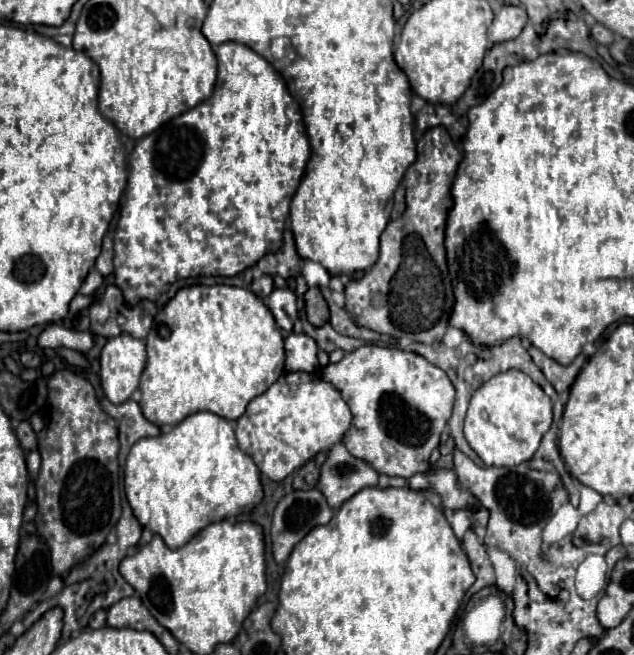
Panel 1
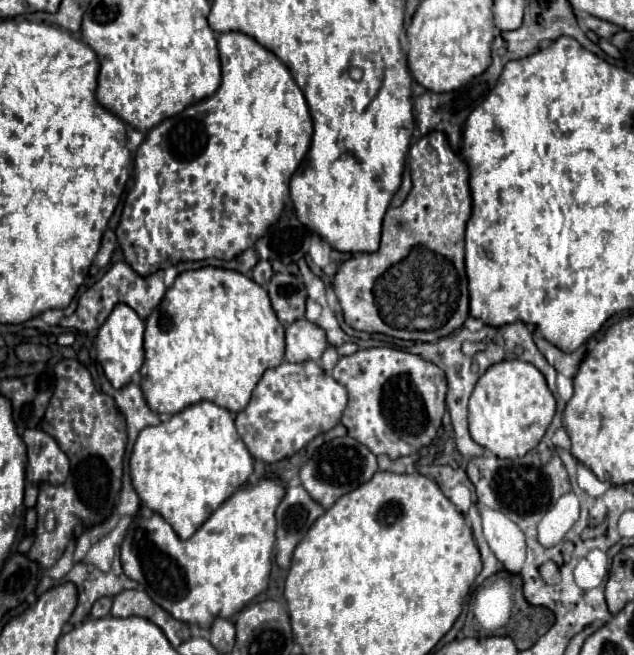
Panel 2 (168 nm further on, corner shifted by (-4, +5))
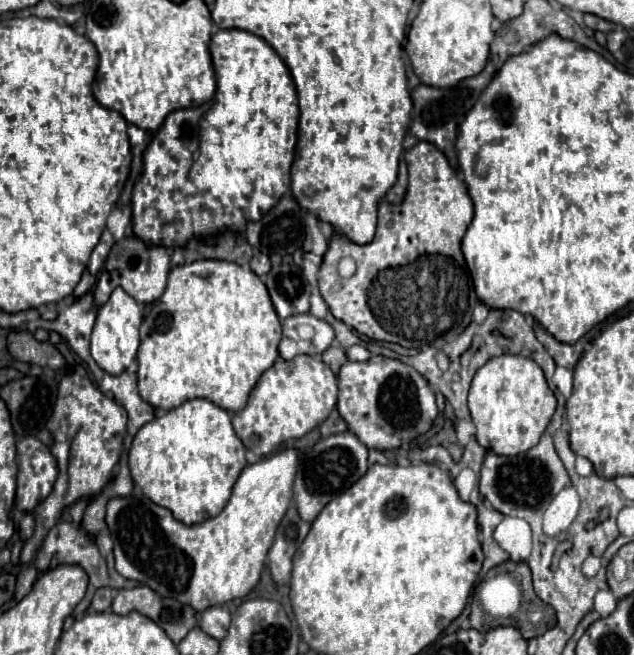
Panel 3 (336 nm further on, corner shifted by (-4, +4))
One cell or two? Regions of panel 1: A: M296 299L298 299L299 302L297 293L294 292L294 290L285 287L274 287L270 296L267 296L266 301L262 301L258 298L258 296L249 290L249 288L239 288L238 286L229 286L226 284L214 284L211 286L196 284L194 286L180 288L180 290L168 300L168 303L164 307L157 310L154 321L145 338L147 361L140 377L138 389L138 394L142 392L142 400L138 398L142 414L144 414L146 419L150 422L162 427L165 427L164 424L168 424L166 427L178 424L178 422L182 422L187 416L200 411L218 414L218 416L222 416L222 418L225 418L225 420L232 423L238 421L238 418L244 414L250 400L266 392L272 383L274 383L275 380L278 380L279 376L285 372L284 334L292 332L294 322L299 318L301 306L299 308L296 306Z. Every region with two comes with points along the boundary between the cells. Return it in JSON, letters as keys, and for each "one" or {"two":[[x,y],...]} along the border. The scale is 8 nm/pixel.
{"A":{"two":[[265,301],[276,325],[284,333]]}}

